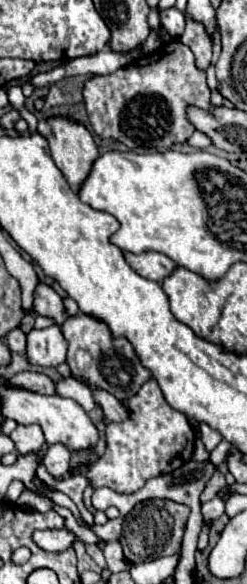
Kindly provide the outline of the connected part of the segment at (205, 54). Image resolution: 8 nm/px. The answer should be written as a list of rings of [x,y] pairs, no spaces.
[[[186,18],[186,30],[180,36],[180,40],[190,46],[190,50],[196,56],[196,66],[200,70],[206,70],[210,66],[210,58],[212,58],[212,42],[204,30],[202,24]]]

